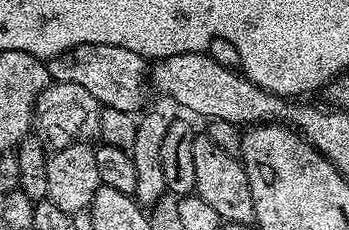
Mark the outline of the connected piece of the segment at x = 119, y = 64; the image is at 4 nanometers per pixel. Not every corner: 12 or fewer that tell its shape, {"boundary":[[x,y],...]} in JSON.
{"boundary":[[82,44],[47,59],[52,82],[79,84],[101,107],[145,109],[145,58]]}

